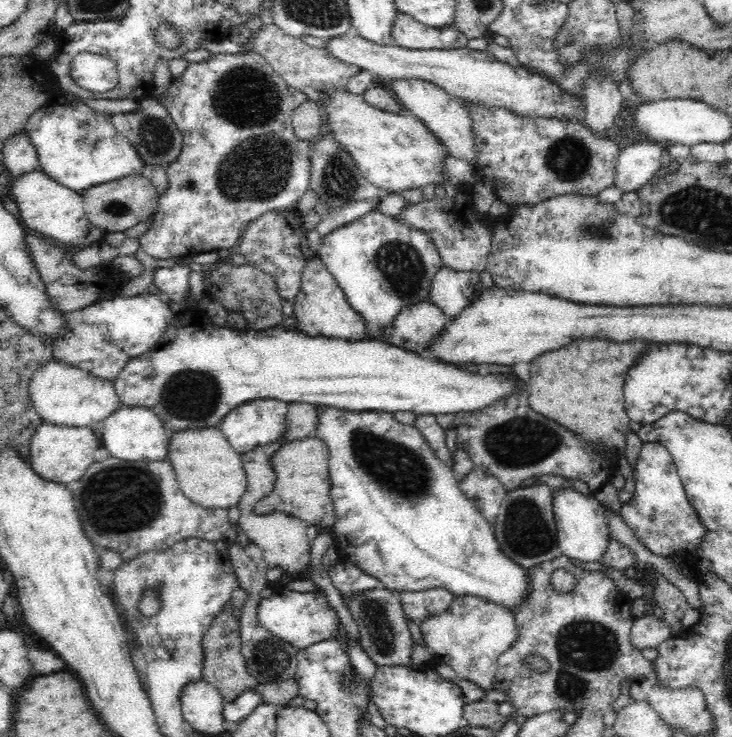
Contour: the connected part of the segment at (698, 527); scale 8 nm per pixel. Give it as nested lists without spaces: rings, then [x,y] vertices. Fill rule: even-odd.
[[[644,442],[641,446],[636,465],[633,468],[633,480],[635,490],[632,498],[628,502],[623,502],[619,508],[619,515],[624,519],[634,531],[636,538],[658,556],[670,557],[672,554],[687,556],[694,549],[699,548],[706,529],[699,521],[699,516],[688,502],[684,485],[682,484],[679,472],[671,453],[659,442]]]

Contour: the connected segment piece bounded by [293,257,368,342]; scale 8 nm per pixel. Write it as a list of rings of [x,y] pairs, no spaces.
[[[315,257],[303,268],[300,292],[295,296],[293,315],[296,316],[296,330],[307,335],[324,335],[328,338],[342,338],[359,341],[368,338],[364,319],[347,302],[344,292],[324,263]]]

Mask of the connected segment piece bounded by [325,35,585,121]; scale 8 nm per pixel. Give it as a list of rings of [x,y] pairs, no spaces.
[[[347,35],[330,37],[327,40],[325,50],[335,56],[338,60],[341,60],[344,64],[352,64],[361,68],[361,70],[369,70],[372,74],[379,74],[384,82],[390,82],[390,80],[427,80],[440,88],[443,88],[449,95],[457,97],[461,101],[471,102],[472,104],[479,104],[480,106],[487,106],[488,108],[507,108],[510,112],[515,112],[518,116],[530,116],[530,117],[544,117],[544,118],[556,118],[556,119],[566,119],[566,120],[579,120],[582,121],[585,114],[585,104],[583,103],[583,99],[579,98],[579,96],[570,96],[568,94],[564,94],[559,87],[559,83],[557,79],[550,79],[546,76],[542,76],[536,72],[530,72],[528,69],[523,66],[514,67],[508,65],[508,63],[504,63],[502,61],[498,61],[494,56],[487,55],[485,51],[472,50],[467,46],[464,48],[457,49],[448,49],[448,50],[410,50],[408,48],[402,48],[400,46],[394,46],[393,44],[390,46],[386,46],[385,44],[374,44],[369,40],[366,40],[362,37],[353,37],[350,38]]]

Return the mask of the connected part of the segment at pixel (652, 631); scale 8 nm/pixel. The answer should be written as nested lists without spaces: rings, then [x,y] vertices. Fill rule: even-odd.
[[[653,614],[635,618],[631,629],[632,645],[638,652],[646,648],[658,648],[664,640],[674,636],[671,624],[668,619],[660,619]]]

